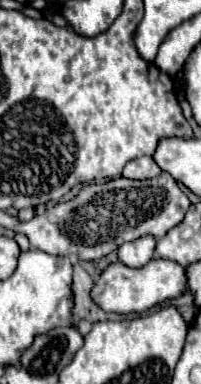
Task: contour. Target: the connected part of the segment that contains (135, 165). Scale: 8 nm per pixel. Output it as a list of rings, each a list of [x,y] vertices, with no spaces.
[[[138,157],[138,159],[132,159],[124,167],[122,177],[126,177],[126,179],[152,179],[152,177],[158,177],[160,171],[162,169],[158,167],[158,163],[152,157]]]

